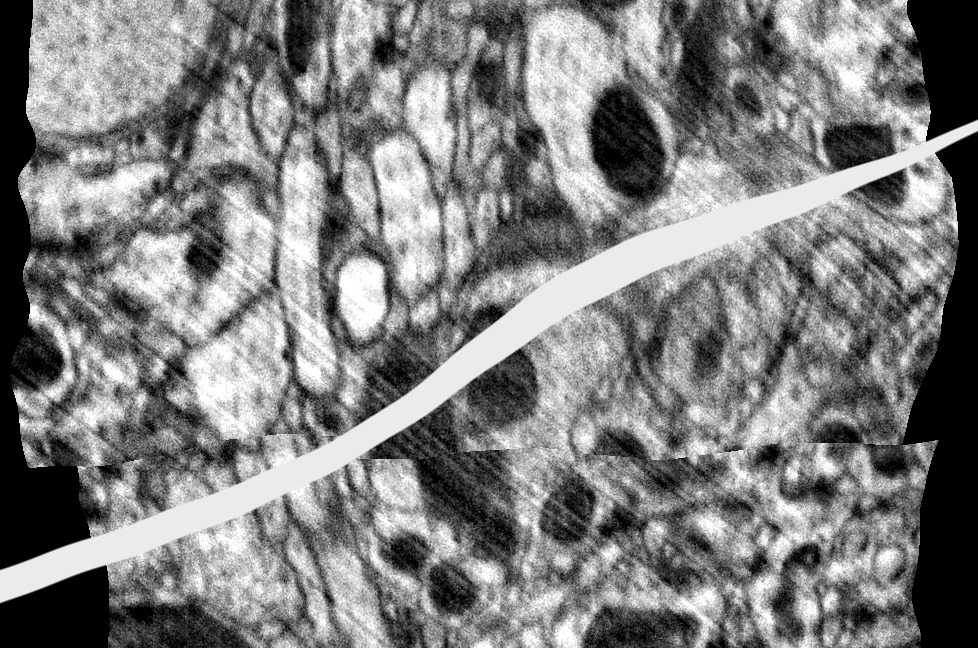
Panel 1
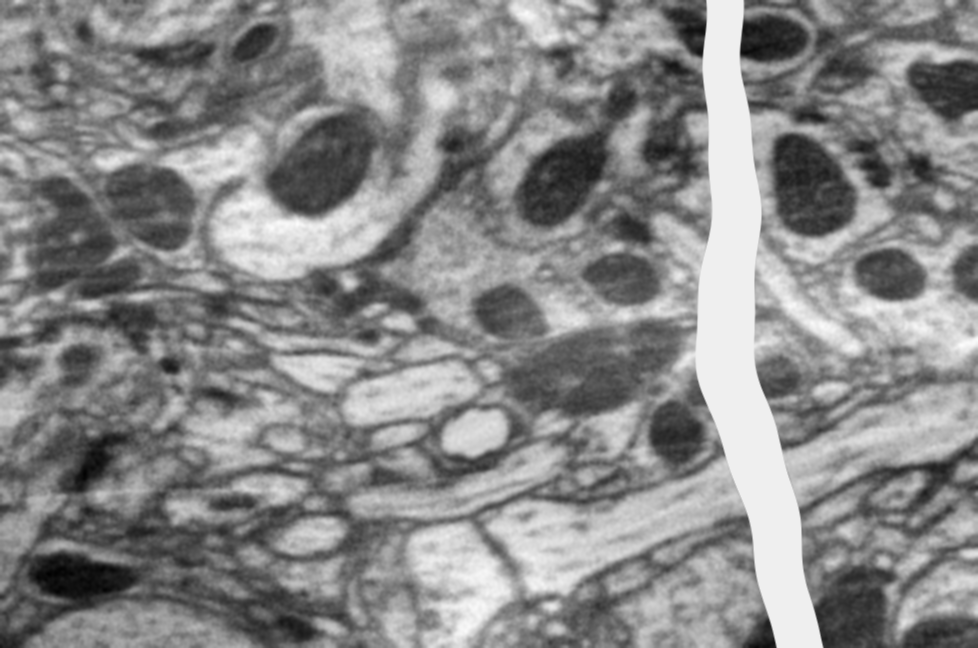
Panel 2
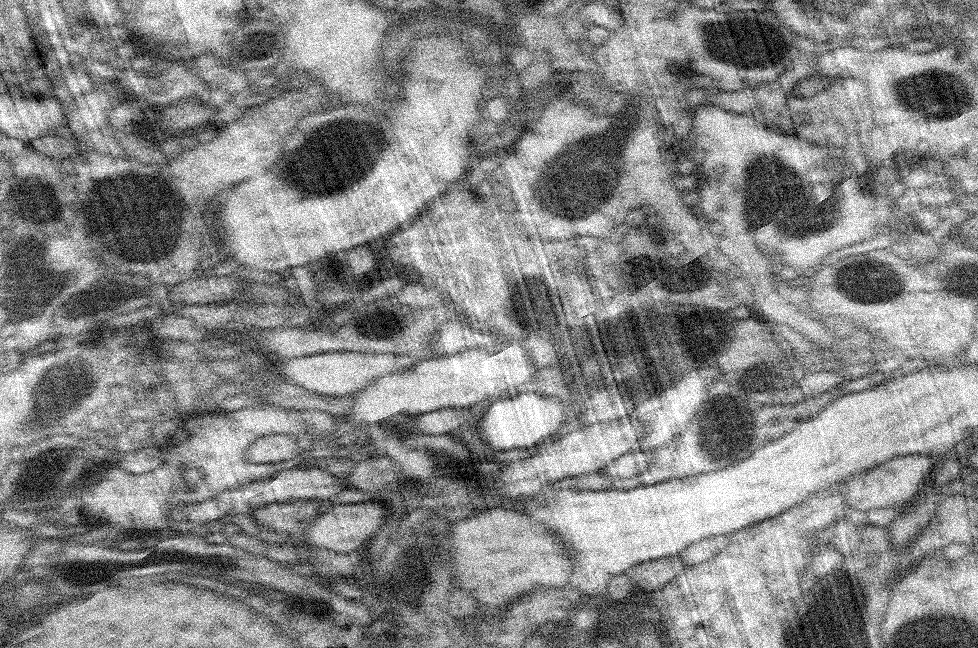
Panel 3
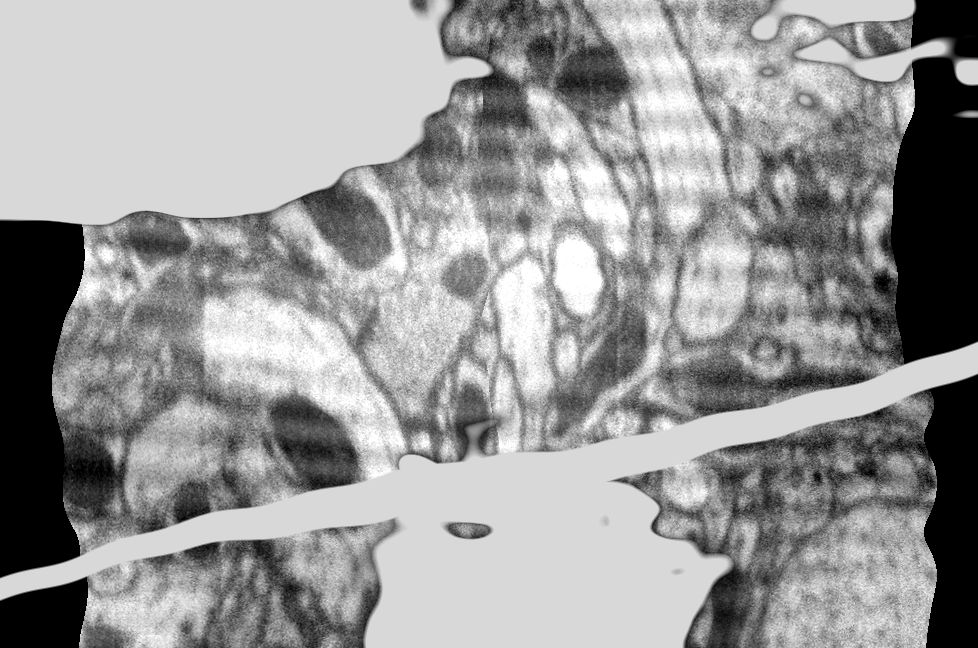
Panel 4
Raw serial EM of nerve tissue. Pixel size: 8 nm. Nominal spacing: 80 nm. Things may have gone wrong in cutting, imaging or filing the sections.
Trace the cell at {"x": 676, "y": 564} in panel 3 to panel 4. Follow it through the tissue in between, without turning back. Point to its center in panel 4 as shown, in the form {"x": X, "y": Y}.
{"x": 746, "y": 167}

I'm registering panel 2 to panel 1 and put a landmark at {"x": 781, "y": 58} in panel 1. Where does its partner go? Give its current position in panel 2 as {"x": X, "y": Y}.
{"x": 194, "y": 27}

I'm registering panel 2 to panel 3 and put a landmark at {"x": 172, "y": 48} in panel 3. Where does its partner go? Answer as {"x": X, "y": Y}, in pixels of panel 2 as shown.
{"x": 175, "y": 55}

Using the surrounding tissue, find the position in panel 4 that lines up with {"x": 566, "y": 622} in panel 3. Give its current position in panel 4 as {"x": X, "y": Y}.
{"x": 794, "y": 247}

